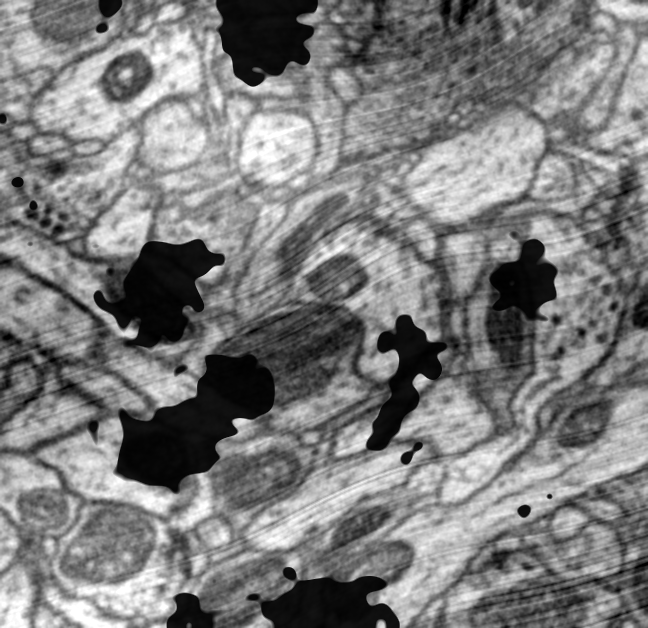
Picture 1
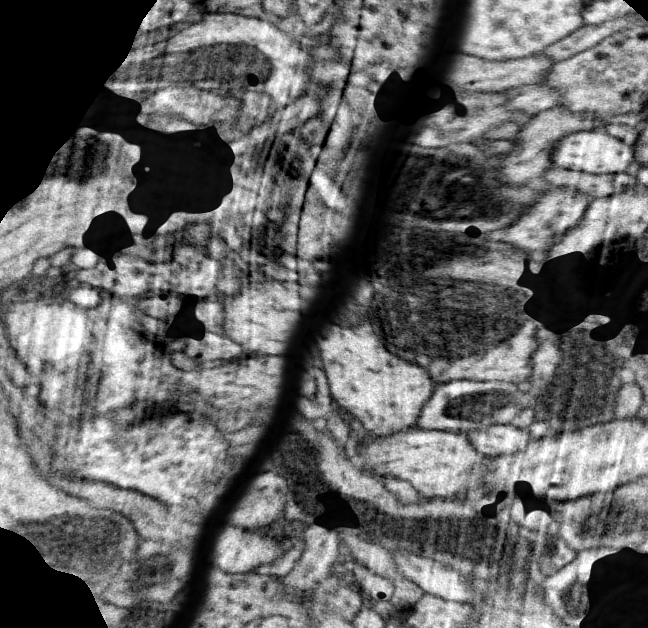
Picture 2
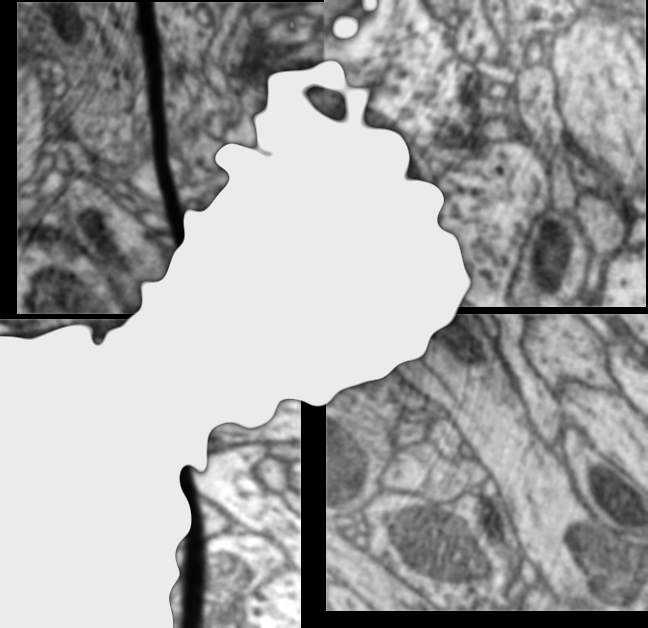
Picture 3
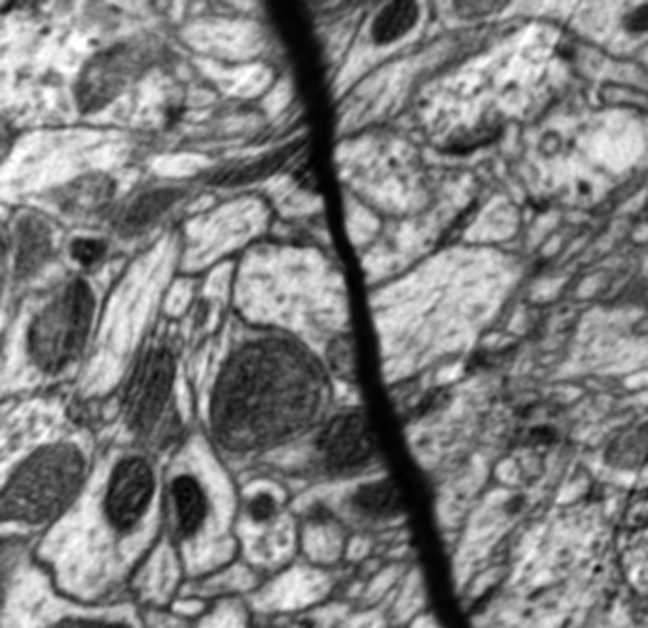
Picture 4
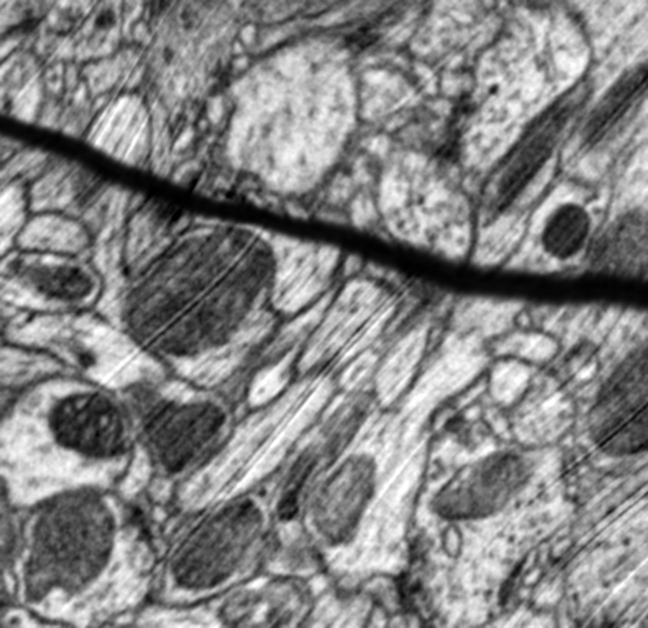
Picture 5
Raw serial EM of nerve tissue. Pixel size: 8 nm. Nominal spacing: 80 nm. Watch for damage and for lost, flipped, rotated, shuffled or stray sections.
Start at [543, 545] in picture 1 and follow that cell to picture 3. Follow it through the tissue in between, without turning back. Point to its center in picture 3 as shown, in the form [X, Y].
[418, 470]

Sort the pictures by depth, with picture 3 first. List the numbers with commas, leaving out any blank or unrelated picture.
3, 1, 5, 4, 2

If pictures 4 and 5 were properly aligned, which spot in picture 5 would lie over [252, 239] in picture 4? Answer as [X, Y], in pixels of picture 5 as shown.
[340, 299]

